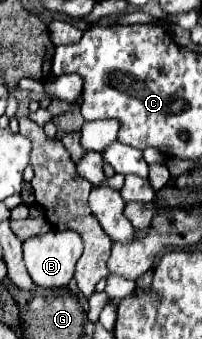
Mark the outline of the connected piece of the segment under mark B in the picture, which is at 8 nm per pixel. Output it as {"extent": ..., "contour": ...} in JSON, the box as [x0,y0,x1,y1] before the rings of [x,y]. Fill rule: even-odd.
{"extent":[23,231,83,287],"contour":[[[49,231],[23,243],[23,261],[29,277],[37,287],[65,287],[75,275],[75,263],[81,257],[83,241],[77,231]]]}

